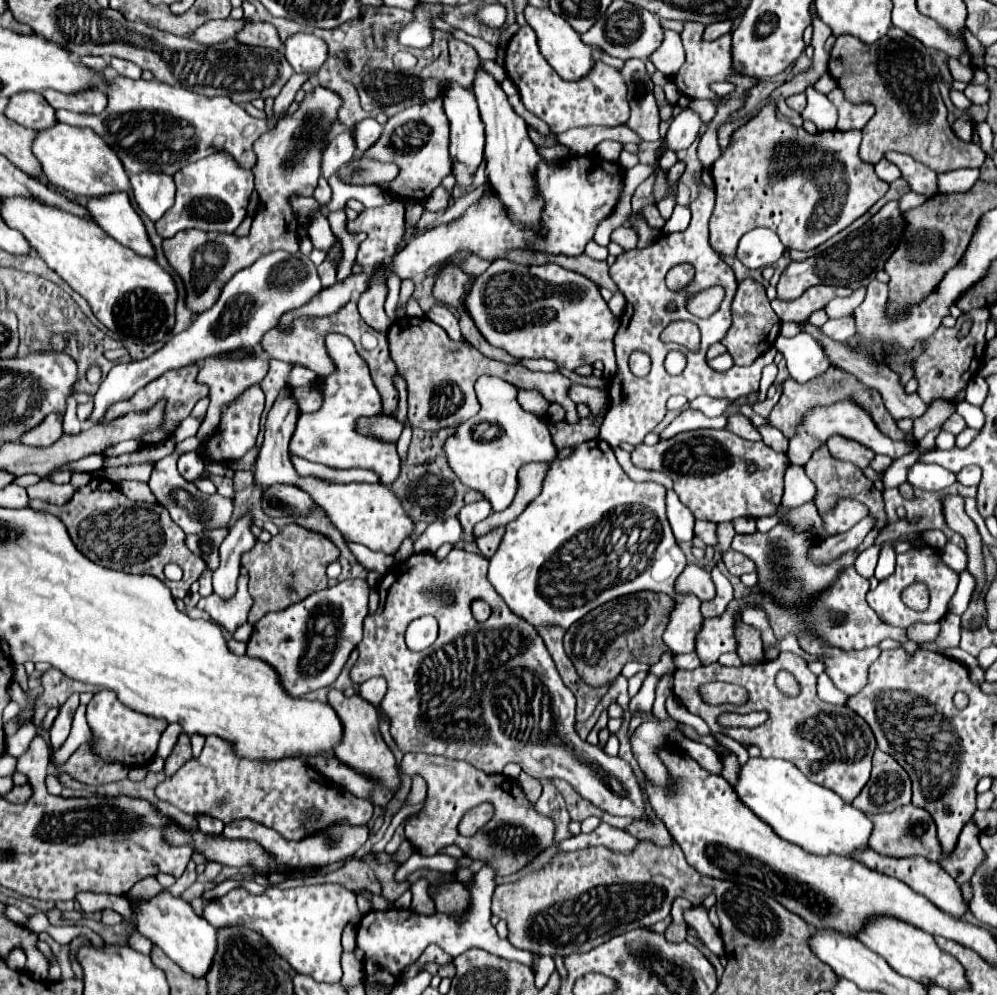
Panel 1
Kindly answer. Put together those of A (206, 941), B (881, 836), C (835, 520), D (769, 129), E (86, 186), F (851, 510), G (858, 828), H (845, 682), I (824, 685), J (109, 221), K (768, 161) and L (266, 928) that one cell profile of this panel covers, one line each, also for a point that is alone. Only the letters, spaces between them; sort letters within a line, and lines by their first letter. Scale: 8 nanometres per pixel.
A
B
C F
D K
E
G
H
I
J
L

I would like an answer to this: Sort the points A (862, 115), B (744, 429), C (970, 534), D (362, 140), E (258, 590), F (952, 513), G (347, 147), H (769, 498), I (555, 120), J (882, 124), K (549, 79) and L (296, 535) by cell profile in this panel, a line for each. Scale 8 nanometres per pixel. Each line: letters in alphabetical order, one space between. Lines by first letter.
A
B
C F
D
E L
G
H
I K
J

